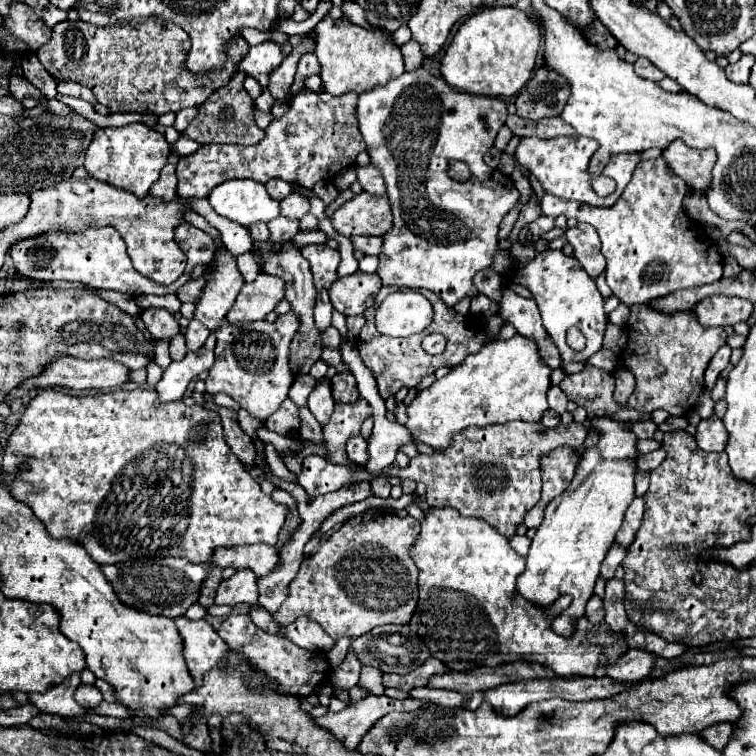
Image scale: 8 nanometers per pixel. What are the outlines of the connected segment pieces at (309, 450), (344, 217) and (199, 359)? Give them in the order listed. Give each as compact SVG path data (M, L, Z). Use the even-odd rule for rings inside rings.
M362 398L349 404L337 404L329 424L323 428L325 442L321 446L305 442L305 448L303 448L301 454L285 458L285 466L293 474L299 474L301 472L303 456L309 456L309 454L325 456L329 462L335 462L335 464L351 464L349 458L345 456L345 442L347 442L347 438L359 434L361 422L369 414L372 414L372 408Z
M361 192L335 210L331 224L335 232L345 238L383 236L393 226L393 214L385 196Z
M201 348L199 352L189 352L183 360L171 362L169 368L165 370L163 378L157 382L155 392L157 392L157 406L181 400L187 384L197 378L201 372L209 370L215 362L215 354L207 348Z

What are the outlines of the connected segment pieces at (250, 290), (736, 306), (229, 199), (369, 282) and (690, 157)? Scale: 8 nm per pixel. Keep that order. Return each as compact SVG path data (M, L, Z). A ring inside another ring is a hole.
M259 272L257 280L241 288L241 292L237 294L237 302L233 304L225 320L233 324L263 320L283 298L285 298L285 282L277 276Z
M709 296L693 306L693 314L701 326L733 326L737 322L747 322L753 306L749 300L731 296Z
M229 180L219 184L209 194L209 204L219 216L241 226L269 222L279 216L279 202L267 194L265 184L253 180Z
M357 270L351 276L337 278L331 288L331 304L337 312L345 316L357 316L363 314L369 306L373 306L373 300L377 292L381 290L381 278L377 274L365 274Z
M673 142L663 150L663 158L669 162L673 174L685 180L691 192L707 192L711 186L711 170L715 166L715 150L693 150L685 142Z

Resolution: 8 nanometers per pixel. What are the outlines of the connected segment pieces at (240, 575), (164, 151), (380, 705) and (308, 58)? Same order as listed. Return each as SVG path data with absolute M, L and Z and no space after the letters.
M239 570L229 580L223 580L217 588L215 604L237 606L257 602L257 576L251 570Z
M135 122L119 128L99 128L85 156L85 170L89 176L101 182L109 182L111 186L129 190L137 198L145 198L153 182L157 182L161 168L167 164L167 156L171 152L169 142L163 134L151 130L149 126Z
M369 694L367 698L359 700L359 702L351 702L345 710L341 712L327 712L321 718L315 718L315 722L329 730L335 738L339 738L339 742L345 742L345 746L349 746L349 750L357 748L359 740L365 736L365 732L385 714L389 712L411 712L417 708L423 708L425 704L421 704L419 700L393 700L383 696L375 696Z
M303 54L301 60L299 60L299 66L297 66L297 74L295 74L295 82L291 86L291 92L289 96L295 96L301 88L303 88L303 80L311 74L317 74L319 72L319 62L315 58L315 54Z

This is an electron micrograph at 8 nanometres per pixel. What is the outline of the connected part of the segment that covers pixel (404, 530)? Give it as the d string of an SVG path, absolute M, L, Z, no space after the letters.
M367 510L359 516L349 518L341 524L319 548L315 554L307 556L301 562L297 576L289 586L289 596L281 604L277 614L271 614L279 626L293 624L299 616L315 620L331 638L339 640L341 636L357 638L383 624L407 624L417 608L419 590L417 590L417 566L409 556L409 546L419 534L419 520L405 516L397 518L395 514L383 510Z

